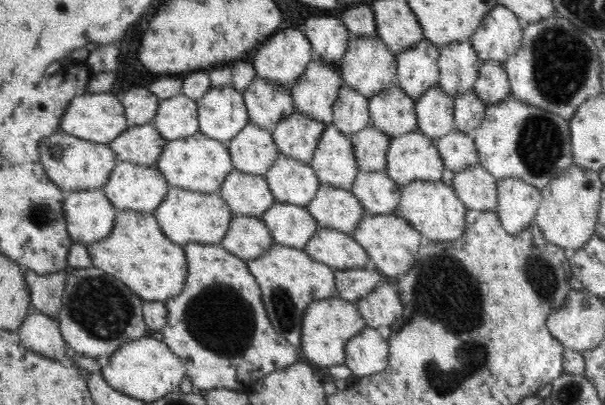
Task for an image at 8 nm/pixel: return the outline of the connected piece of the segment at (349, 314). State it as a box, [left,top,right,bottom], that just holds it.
[300,295,367,370]

